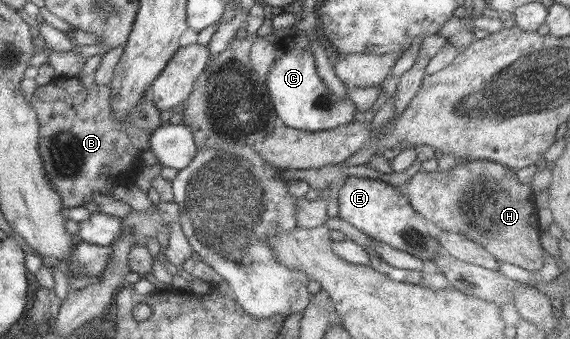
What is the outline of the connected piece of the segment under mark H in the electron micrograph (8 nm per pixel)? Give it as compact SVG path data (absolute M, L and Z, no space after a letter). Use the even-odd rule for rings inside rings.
M486 160L463 161L446 171L416 172L401 188L413 211L431 227L442 231L465 235L475 244L480 244L497 262L511 263L526 271L538 271L547 258L539 244L542 231L535 221L536 208L532 200L532 188L519 184L515 171L506 166Z

